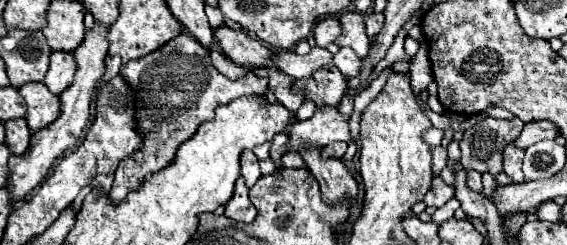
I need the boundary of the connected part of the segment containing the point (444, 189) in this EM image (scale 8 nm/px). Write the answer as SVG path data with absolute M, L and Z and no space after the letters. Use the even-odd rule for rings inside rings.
M435 176L435 178L433 178L433 184L431 184L429 192L425 194L425 200L423 200L423 202L425 202L427 206L439 208L439 206L443 206L447 200L451 200L453 194L455 194L455 188L449 186L449 184L445 184L439 176Z

